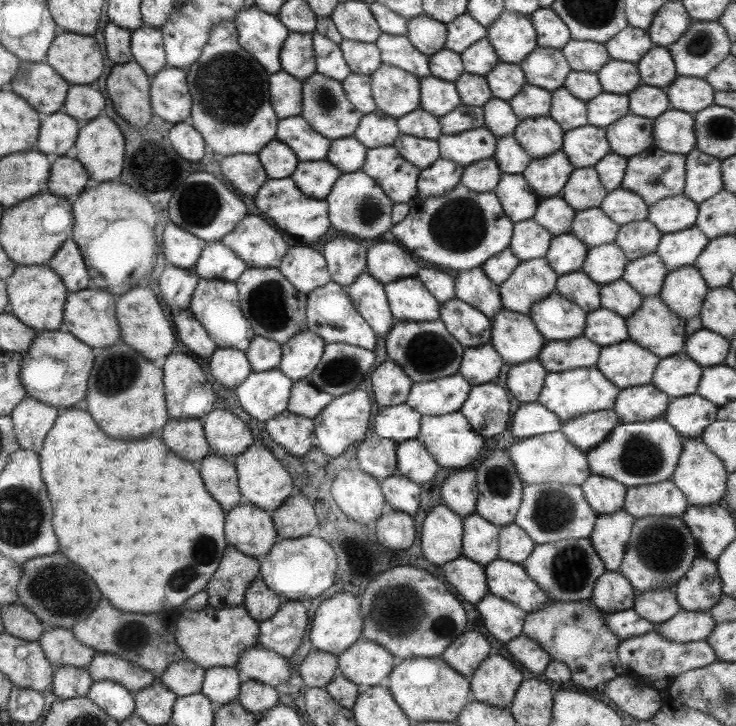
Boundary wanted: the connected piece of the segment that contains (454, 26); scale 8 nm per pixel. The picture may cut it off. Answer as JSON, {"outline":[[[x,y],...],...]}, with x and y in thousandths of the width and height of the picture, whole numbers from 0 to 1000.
{"outline":[[[633,17],[607,32],[603,66],[622,76],[660,47],[660,39],[648,32]]]}

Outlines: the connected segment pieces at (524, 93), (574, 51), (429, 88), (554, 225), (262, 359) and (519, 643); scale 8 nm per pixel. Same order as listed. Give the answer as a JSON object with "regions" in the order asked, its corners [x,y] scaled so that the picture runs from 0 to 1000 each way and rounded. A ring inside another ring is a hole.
{"regions":[[[[715,113],[708,124],[689,139],[705,165],[723,160],[745,160],[749,129]]],[[[774,52],[761,70],[769,80],[774,98],[811,102],[811,98],[829,83],[821,61],[811,61],[799,55]]],[[[586,103],[569,109],[571,149],[591,161],[613,154],[626,143],[618,117],[596,110]]],[[[757,267],[732,274],[723,302],[743,320],[758,324],[773,321],[780,298],[781,291]]],[[[345,463],[332,482],[341,511],[360,512],[376,508],[382,493],[382,475],[355,463]]],[[[711,873],[688,884],[685,891],[708,917],[713,917],[713,923],[727,928],[738,928],[749,908],[730,884]]]]}

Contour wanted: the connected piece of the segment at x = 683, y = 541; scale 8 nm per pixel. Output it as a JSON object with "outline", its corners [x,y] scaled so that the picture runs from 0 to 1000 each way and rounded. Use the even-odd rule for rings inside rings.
{"outline":[[[876,711],[860,718],[840,787],[855,800],[865,818],[880,813],[913,811],[948,766],[951,764],[944,742],[924,712]]]}

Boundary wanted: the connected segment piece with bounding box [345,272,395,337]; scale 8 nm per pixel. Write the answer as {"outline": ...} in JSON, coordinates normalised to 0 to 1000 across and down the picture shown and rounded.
{"outline":[[[495,375],[469,395],[477,420],[493,437],[504,456],[518,464],[526,461],[537,442],[527,424],[520,394]]]}

